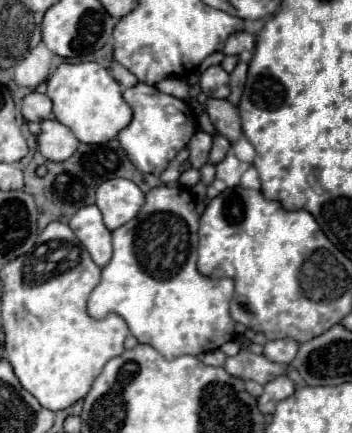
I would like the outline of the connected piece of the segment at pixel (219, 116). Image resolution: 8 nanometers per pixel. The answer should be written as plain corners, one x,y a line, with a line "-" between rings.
209,98
205,108
207,108
207,114
209,114
215,130
221,136
225,136
231,144
235,144
243,134
237,108
233,104
229,104
227,100
217,100
217,98

